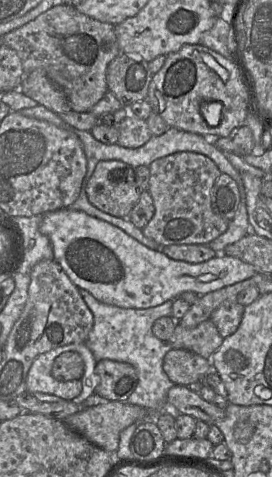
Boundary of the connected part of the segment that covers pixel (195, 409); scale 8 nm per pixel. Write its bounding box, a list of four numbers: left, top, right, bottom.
[167,385,225,425]

